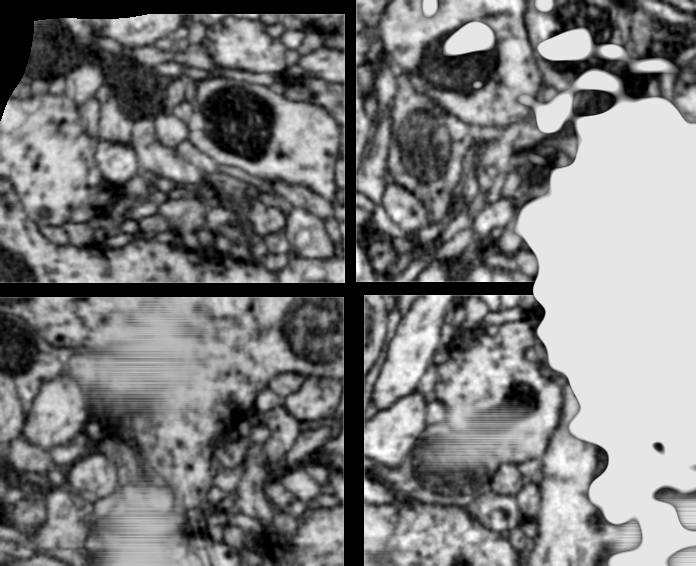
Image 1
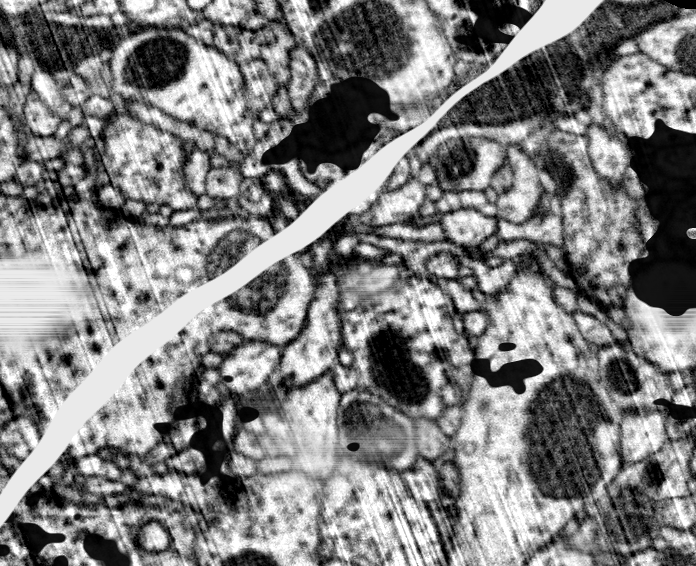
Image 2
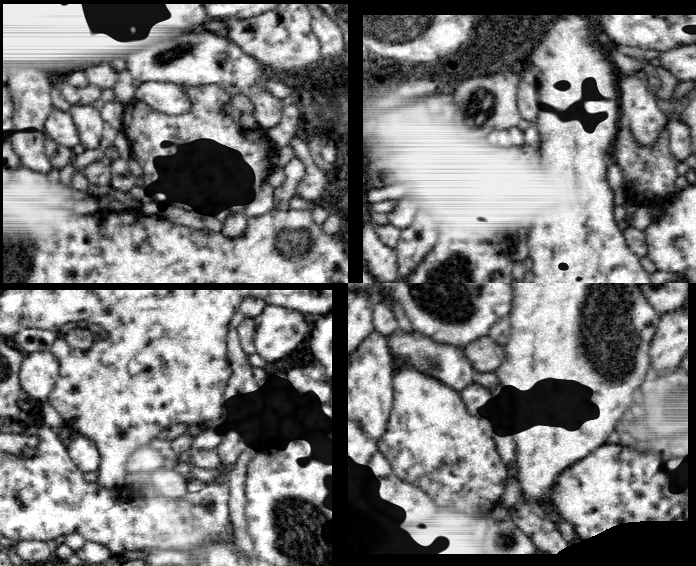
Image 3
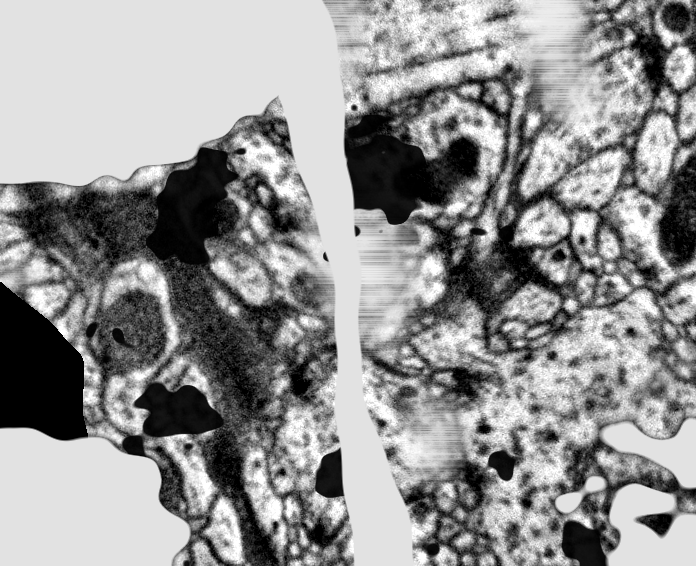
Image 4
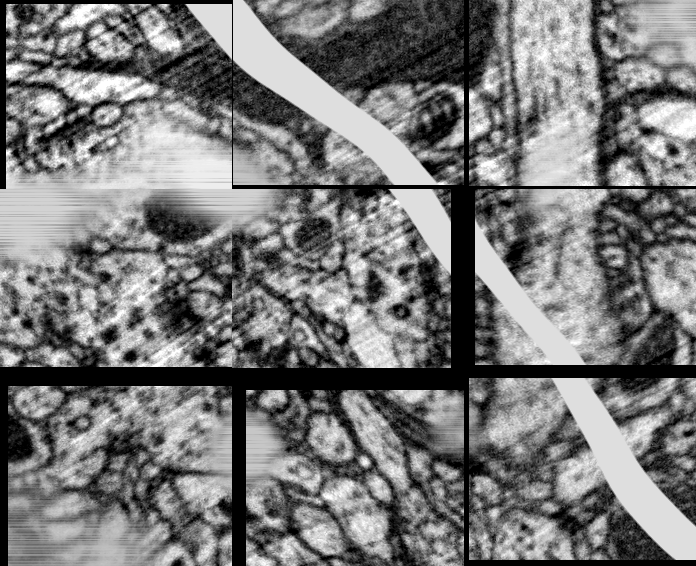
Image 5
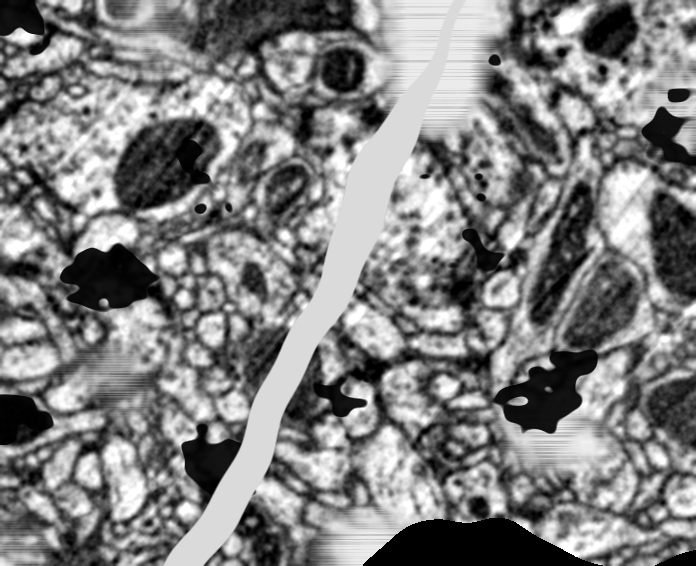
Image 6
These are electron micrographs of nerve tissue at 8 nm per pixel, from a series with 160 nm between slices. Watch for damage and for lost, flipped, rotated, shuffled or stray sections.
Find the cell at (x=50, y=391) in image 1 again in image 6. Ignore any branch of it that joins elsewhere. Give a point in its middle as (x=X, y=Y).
(x=40, y=359)

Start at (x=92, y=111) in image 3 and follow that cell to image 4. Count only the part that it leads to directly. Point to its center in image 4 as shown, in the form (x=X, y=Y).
(x=420, y=527)

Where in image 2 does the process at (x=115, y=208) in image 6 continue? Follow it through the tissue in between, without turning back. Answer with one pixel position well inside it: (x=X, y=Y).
(x=146, y=165)

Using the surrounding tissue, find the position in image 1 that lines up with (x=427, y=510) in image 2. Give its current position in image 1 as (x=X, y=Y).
(x=499, y=539)

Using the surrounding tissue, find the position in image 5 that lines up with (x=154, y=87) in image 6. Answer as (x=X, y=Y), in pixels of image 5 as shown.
(x=210, y=140)

